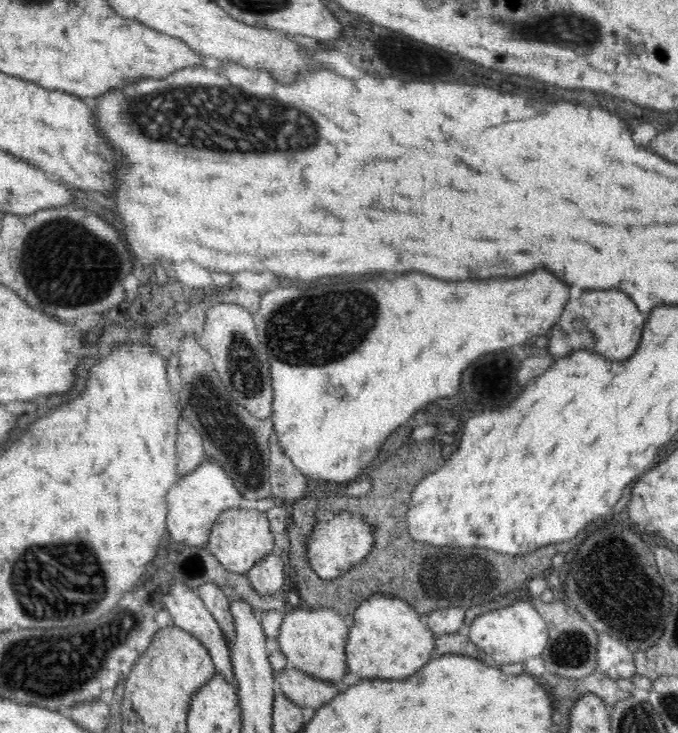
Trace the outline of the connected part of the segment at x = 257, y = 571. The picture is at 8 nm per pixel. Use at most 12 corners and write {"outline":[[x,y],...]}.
{"outline":[[270,552],[248,570],[258,594],[284,586],[284,556]]}

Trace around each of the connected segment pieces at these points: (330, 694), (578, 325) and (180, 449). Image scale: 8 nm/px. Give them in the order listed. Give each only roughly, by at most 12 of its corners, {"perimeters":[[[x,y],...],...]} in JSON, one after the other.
{"perimeters":[[[290,666],[277,674],[283,694],[317,710],[338,694],[334,683]],[[572,290],[548,354],[624,362],[646,316],[620,290]],[[178,423],[177,474],[196,470],[205,459],[202,437],[191,424]]]}

